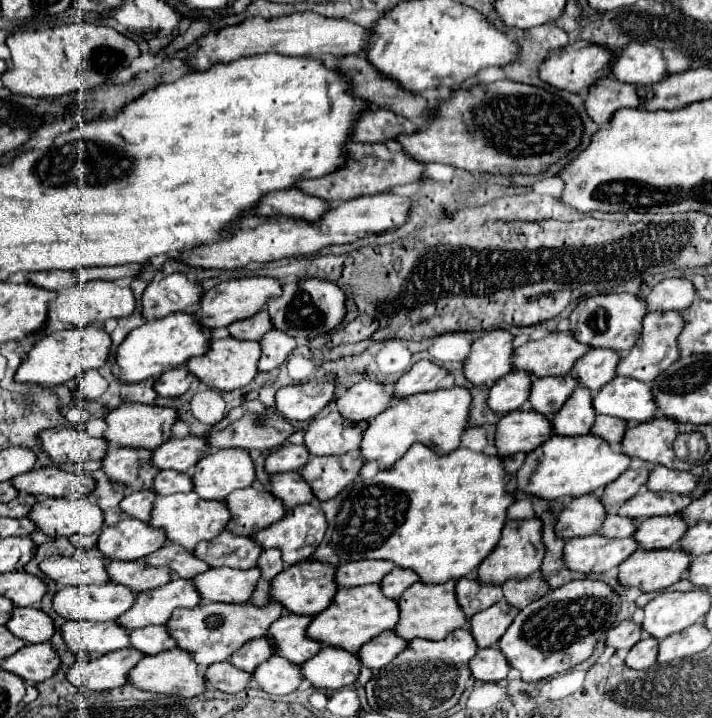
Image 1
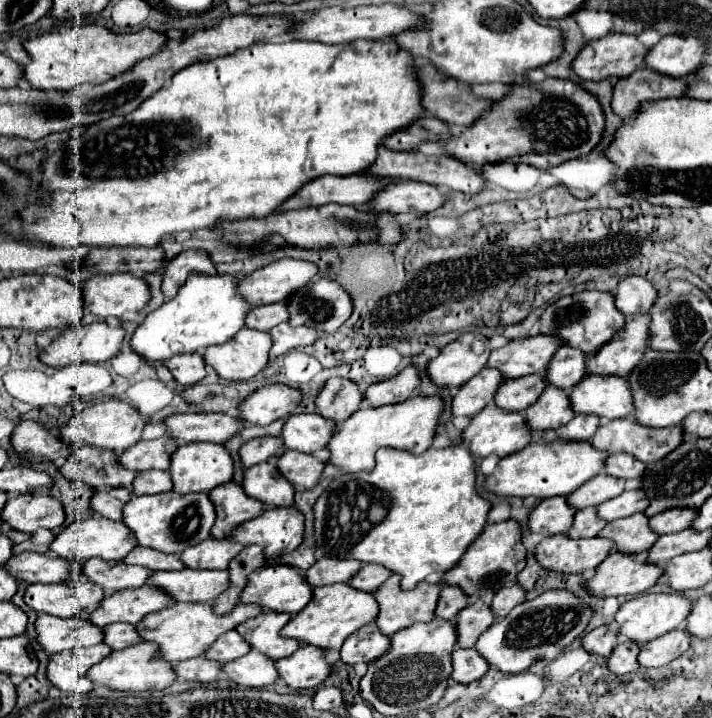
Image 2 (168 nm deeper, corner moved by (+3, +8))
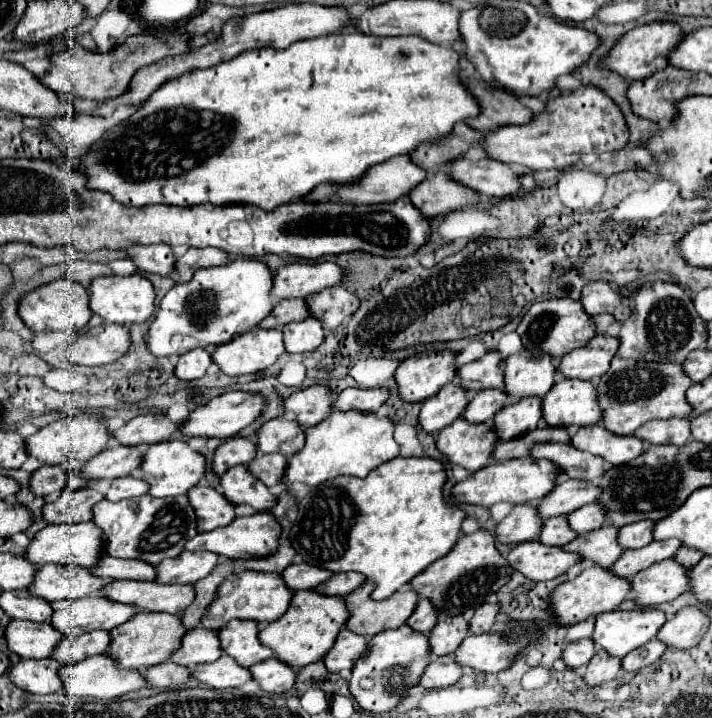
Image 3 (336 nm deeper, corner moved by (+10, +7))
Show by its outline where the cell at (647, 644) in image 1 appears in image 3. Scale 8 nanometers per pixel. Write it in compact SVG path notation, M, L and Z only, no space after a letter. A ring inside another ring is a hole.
M599 650L587 664L587 670L583 674L583 680L587 686L599 686L603 682L609 682L617 678L621 672L621 660L609 658L603 650Z

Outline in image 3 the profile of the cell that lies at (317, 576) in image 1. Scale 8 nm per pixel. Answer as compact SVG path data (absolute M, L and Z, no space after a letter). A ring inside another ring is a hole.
M235 572L227 576L219 588L217 588L217 598L209 604L207 612L201 618L201 626L207 630L221 630L229 620L241 618L241 620L255 620L255 622L273 622L277 620L287 608L289 608L289 598L291 590L281 582L279 574L271 572Z

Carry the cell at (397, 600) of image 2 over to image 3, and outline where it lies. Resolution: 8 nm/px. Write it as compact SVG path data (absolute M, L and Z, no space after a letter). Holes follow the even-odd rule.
M363 582L359 588L345 596L345 606L349 610L349 620L345 626L361 636L375 636L383 630L403 626L419 600L419 594L413 590L401 590L377 602L369 598L371 590L373 584Z

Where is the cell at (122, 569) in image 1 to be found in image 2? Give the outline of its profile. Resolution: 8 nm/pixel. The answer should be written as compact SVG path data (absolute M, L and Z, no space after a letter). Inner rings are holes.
M100 557L88 559L86 563L76 563L74 573L66 579L68 583L76 581L94 581L104 587L106 595L112 595L116 591L128 589L128 587L140 587L154 575L148 567L132 567L124 565L122 561L104 561Z

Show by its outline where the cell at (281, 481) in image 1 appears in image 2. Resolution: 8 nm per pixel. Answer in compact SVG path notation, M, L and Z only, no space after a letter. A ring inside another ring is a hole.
M272 461L246 469L242 487L250 497L256 497L266 505L288 507L294 503L294 485L280 475Z

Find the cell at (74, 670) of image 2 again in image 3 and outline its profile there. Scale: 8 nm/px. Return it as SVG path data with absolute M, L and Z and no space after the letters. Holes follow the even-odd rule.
M49 658L45 660L19 660L15 666L9 668L9 680L29 692L29 694L53 694L61 690L61 678L57 678L59 662Z

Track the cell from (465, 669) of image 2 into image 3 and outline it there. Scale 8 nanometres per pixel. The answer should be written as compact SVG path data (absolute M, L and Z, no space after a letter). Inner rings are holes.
M453 654L433 656L419 680L419 686L427 688L427 690L447 688L447 686L455 684L461 678L461 674L463 674L463 670L457 666L457 662L453 662Z

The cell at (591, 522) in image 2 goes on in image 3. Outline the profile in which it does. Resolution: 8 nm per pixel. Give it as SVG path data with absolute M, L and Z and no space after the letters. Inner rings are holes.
M565 516L547 518L543 522L541 534L539 534L539 542L545 544L545 546L565 546L573 538L577 538L577 534L573 534L573 530L569 530L569 524L565 522Z

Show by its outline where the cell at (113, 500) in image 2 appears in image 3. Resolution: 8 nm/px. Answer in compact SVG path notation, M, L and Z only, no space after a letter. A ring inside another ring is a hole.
M85 486L79 490L63 490L59 500L47 502L43 506L43 520L47 524L87 522L91 506L101 500L103 500L103 494L95 492L91 486Z

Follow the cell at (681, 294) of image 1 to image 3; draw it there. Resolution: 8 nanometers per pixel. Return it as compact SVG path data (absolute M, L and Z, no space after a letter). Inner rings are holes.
M601 280L599 282L589 282L581 290L579 302L583 304L583 310L591 316L609 312L621 322L621 318L625 318L625 314L629 314L629 306L623 304L619 292L613 290L609 282L601 282Z

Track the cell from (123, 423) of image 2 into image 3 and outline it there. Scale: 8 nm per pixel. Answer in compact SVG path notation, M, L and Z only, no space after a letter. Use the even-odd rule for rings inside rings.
M79 414L79 416L63 418L63 420L57 420L57 422L43 426L39 432L25 438L25 450L29 456L33 456L39 462L49 464L49 466L63 464L63 462L77 462L77 466L81 466L89 458L97 456L105 448L109 438L111 438L111 434L99 416Z

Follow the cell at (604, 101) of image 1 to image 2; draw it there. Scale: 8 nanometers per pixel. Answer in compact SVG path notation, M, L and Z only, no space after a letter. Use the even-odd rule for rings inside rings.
M636 69L632 77L620 77L612 85L612 111L618 117L628 119L636 113L640 101L682 97L684 89L684 79L660 77L660 73L652 73L652 69Z

